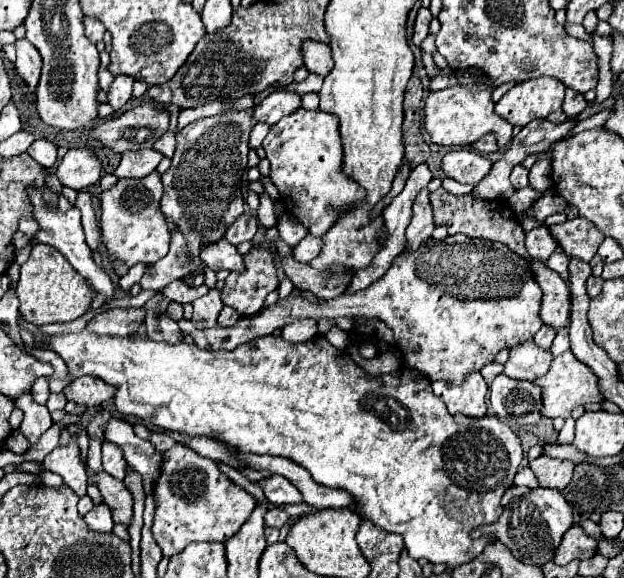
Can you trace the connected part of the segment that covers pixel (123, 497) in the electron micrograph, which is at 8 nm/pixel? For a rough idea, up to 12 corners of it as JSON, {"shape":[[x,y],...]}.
{"shape":[[88,471],[98,481],[114,523],[132,523],[132,493],[108,473]]}

